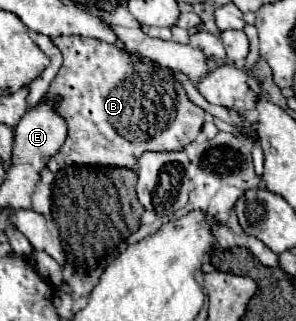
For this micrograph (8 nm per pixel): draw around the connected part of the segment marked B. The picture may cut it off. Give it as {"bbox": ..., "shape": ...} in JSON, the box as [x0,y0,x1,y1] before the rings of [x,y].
{"bbox":[46,37,206,169],"shape":[[[54,37],[52,43],[62,53],[62,67],[52,79],[46,99],[56,99],[56,113],[66,119],[68,135],[66,143],[60,149],[64,165],[82,165],[82,167],[126,167],[134,169],[140,155],[146,151],[182,151],[190,145],[200,133],[206,111],[194,105],[182,83],[168,71],[150,63],[142,63],[120,47],[106,41],[90,37]]]}

